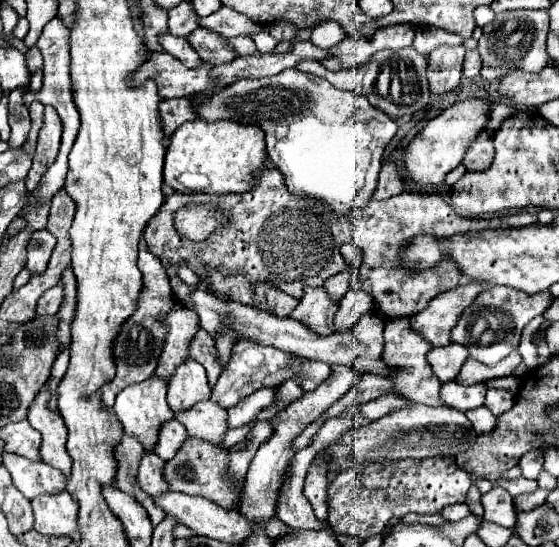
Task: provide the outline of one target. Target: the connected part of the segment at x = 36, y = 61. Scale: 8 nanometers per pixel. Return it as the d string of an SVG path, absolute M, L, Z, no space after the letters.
M36 46L28 49L25 56L30 76L32 75L32 72L37 72L38 70L43 71L43 57Z

